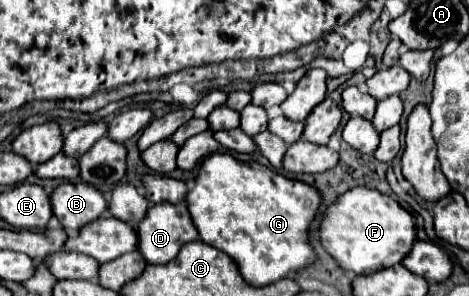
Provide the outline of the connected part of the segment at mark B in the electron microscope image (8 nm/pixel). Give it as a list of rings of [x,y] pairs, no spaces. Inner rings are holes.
[[[67,182],[51,192],[51,206],[65,230],[81,230],[101,218],[109,204],[97,188],[85,182]]]

